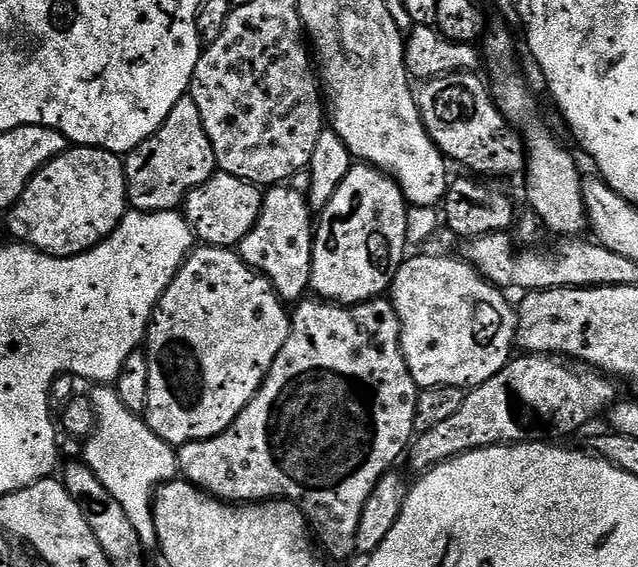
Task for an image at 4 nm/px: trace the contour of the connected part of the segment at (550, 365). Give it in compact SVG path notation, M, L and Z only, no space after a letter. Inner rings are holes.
M523 353L512 358L489 381L480 387L472 387L464 394L461 409L454 417L448 417L441 425L428 431L420 431L411 440L405 452L405 463L418 473L426 473L436 463L447 463L467 451L482 447L502 447L512 443L534 443L536 441L563 441L566 435L575 435L594 415L602 416L616 402L616 380L604 377L594 369L574 371L570 362L542 353Z

